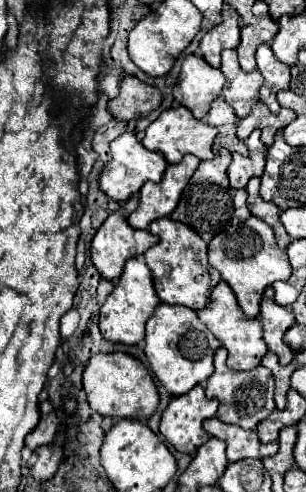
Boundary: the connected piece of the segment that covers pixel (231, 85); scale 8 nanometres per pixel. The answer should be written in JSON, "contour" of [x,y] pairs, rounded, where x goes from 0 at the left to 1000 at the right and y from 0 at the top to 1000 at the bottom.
{"contour":[[[725,104],[725,132],[719,132],[739,173],[725,181],[725,197],[739,209],[771,226],[784,242],[797,242],[817,230],[817,217],[843,201],[843,181],[856,173],[856,152],[843,144],[804,148],[778,132],[771,104]]]}

